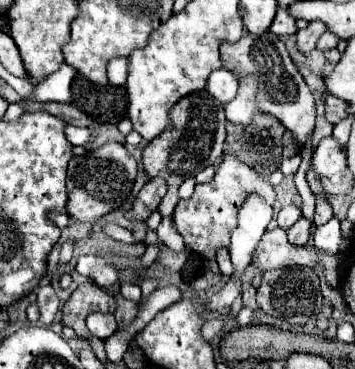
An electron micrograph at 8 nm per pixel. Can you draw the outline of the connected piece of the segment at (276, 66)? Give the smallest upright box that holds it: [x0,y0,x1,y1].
[221,32,315,144]

